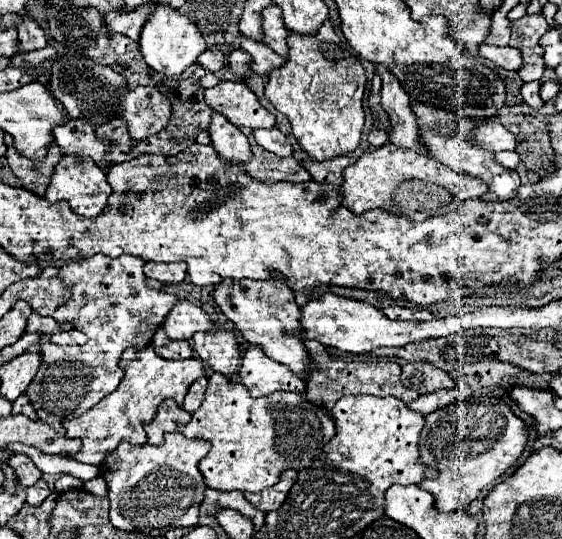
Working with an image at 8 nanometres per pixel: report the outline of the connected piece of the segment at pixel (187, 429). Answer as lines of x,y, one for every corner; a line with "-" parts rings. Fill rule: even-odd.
213,373
209,377
209,385
205,391
205,401
193,413
193,419
187,425
177,425
177,429
185,437
199,437
211,441
211,451
201,459
199,469
205,477
207,487
219,491
251,491
259,493
277,483
277,475
285,469
305,469
313,463
315,457
321,455
323,445
335,435
335,423
325,413
325,409
317,407
315,403
305,401
299,393
289,391
275,391
265,397
251,397
249,391
239,383
223,373

